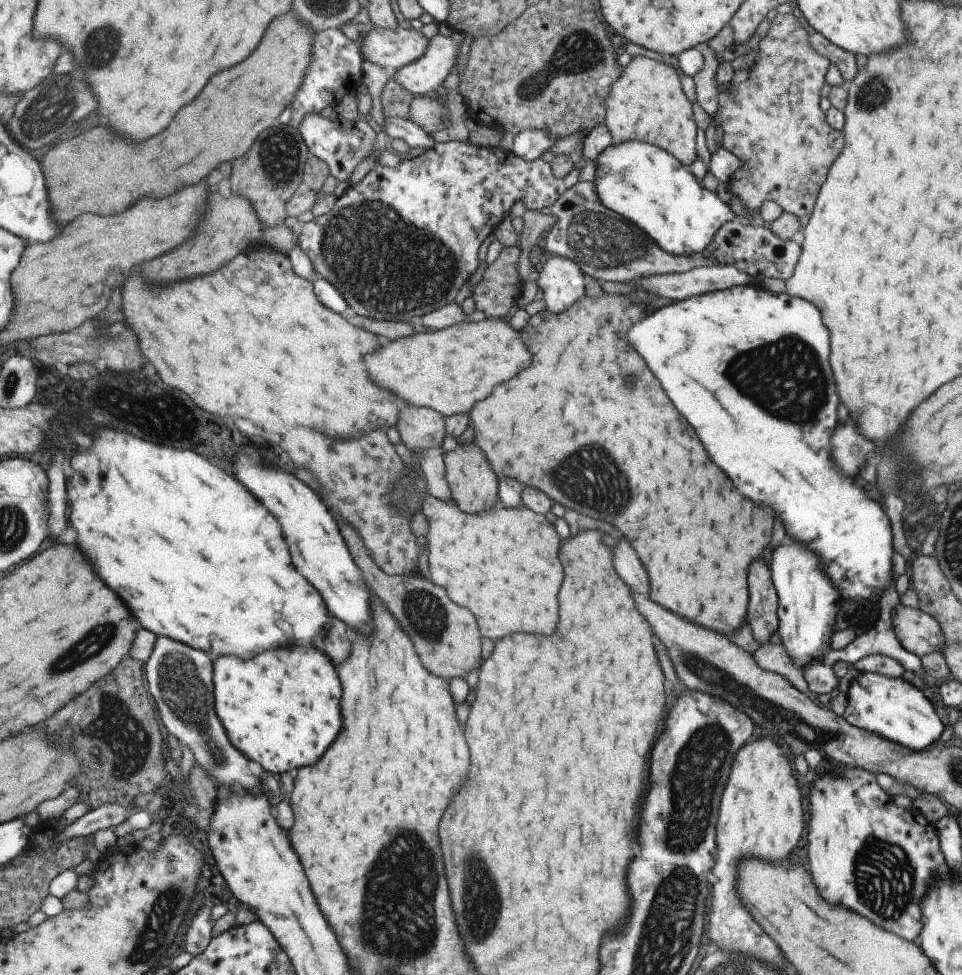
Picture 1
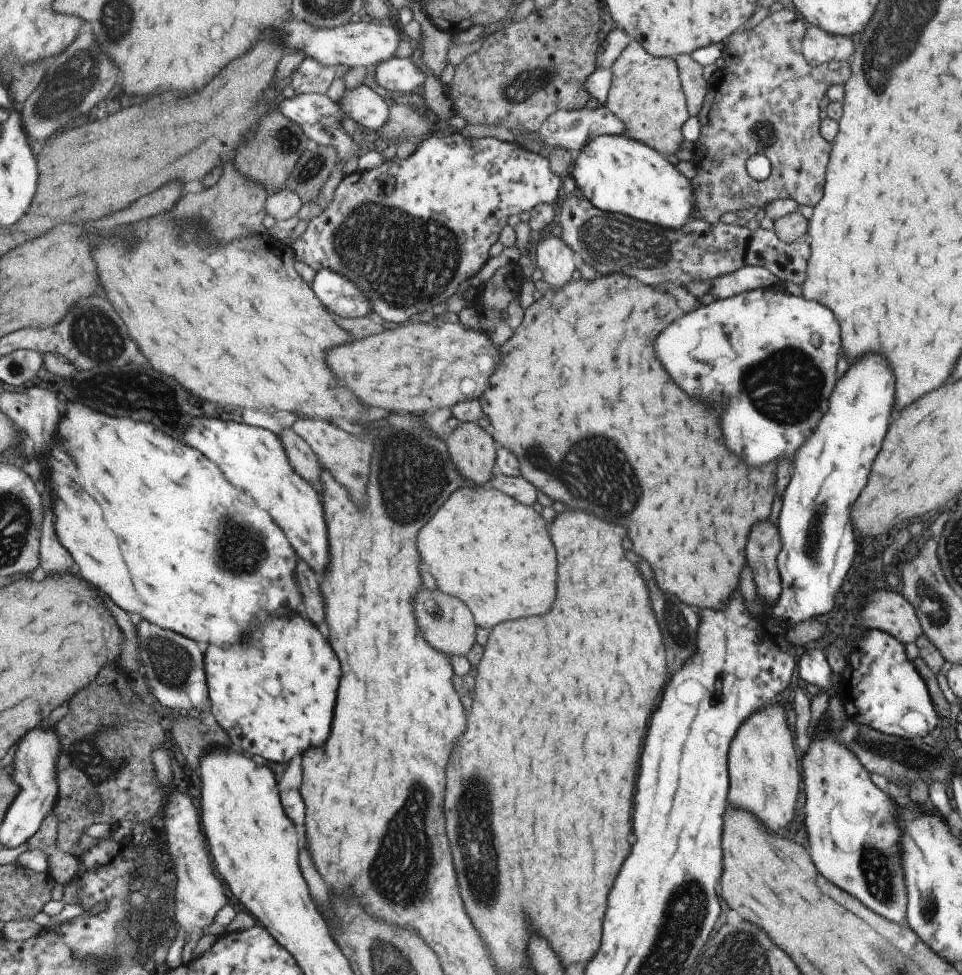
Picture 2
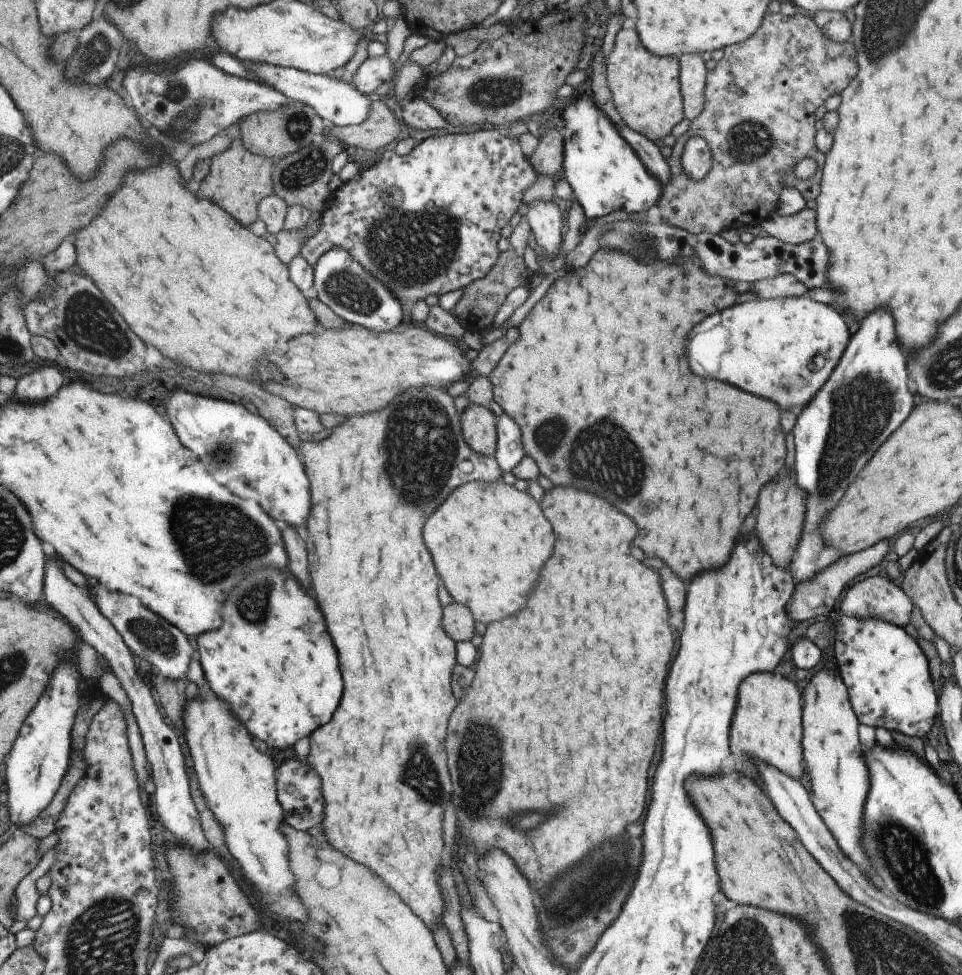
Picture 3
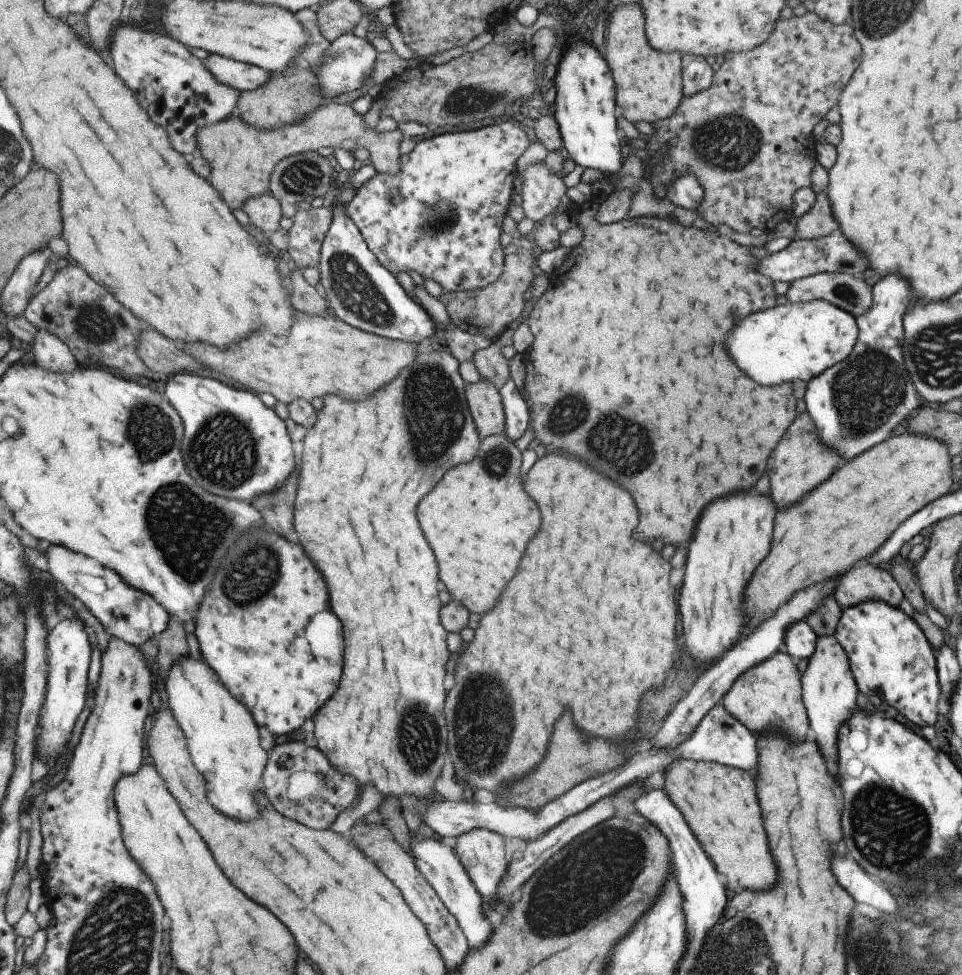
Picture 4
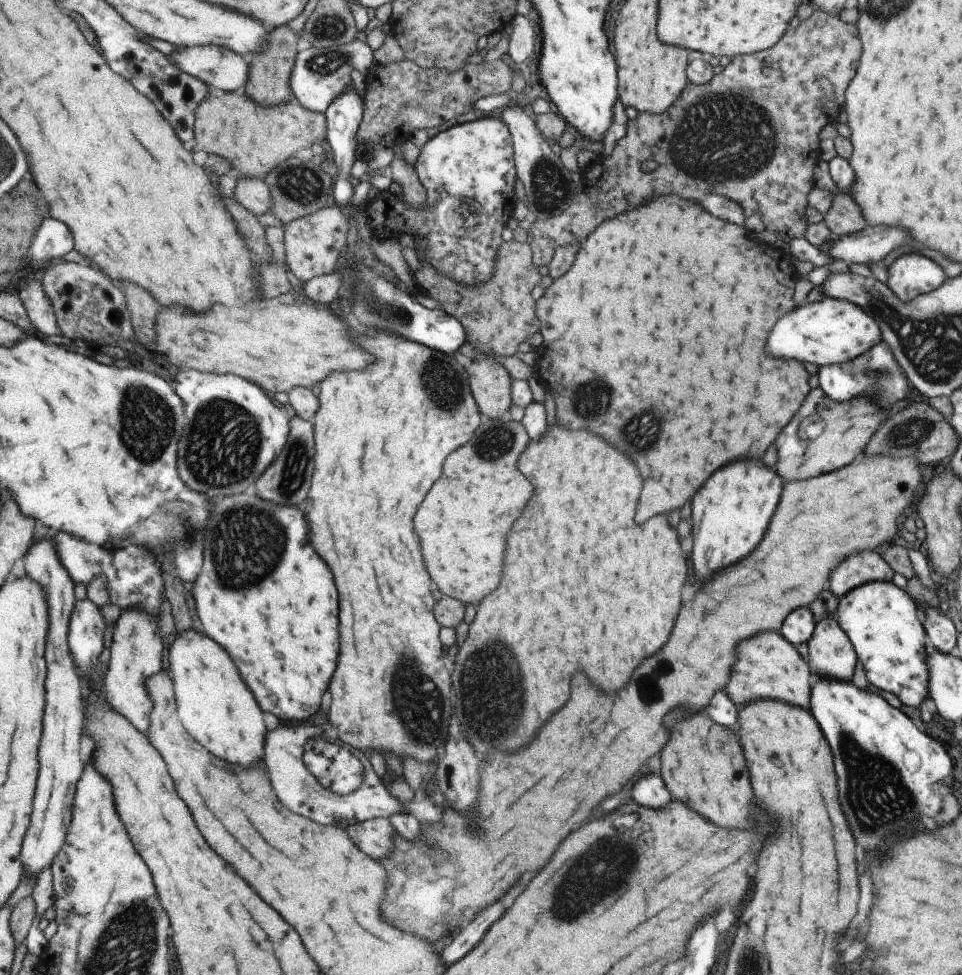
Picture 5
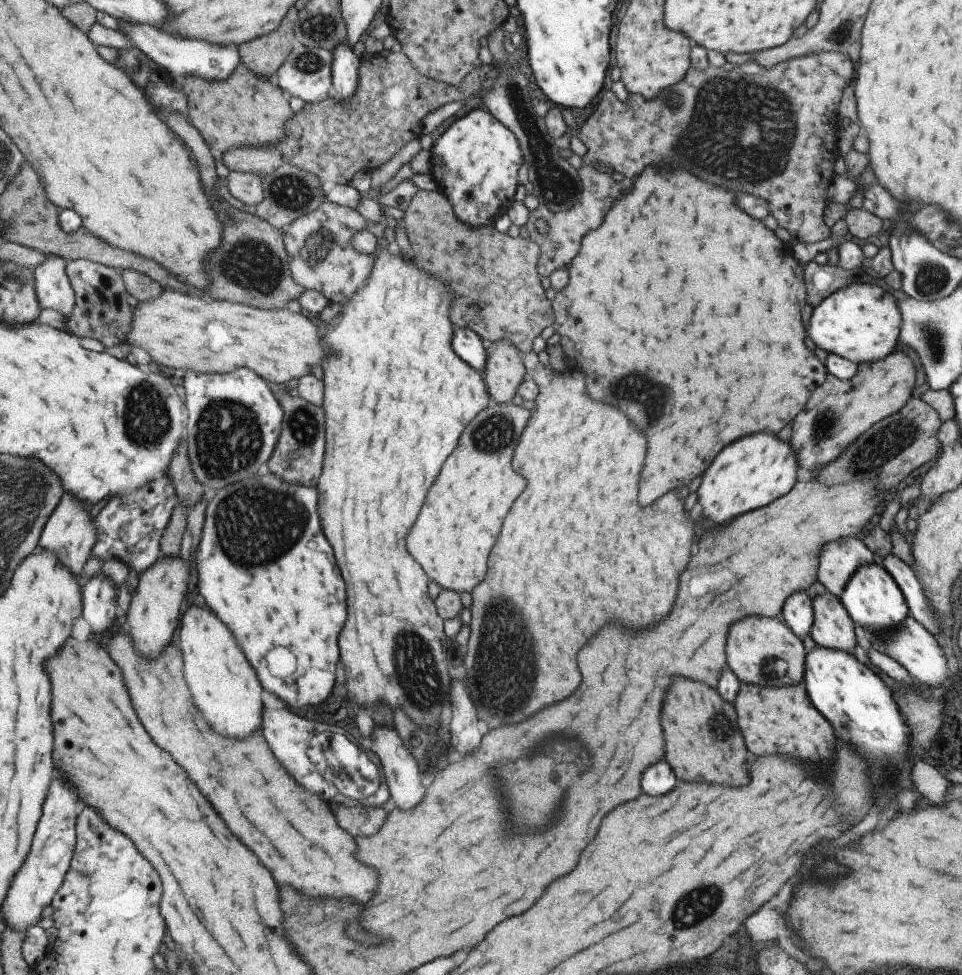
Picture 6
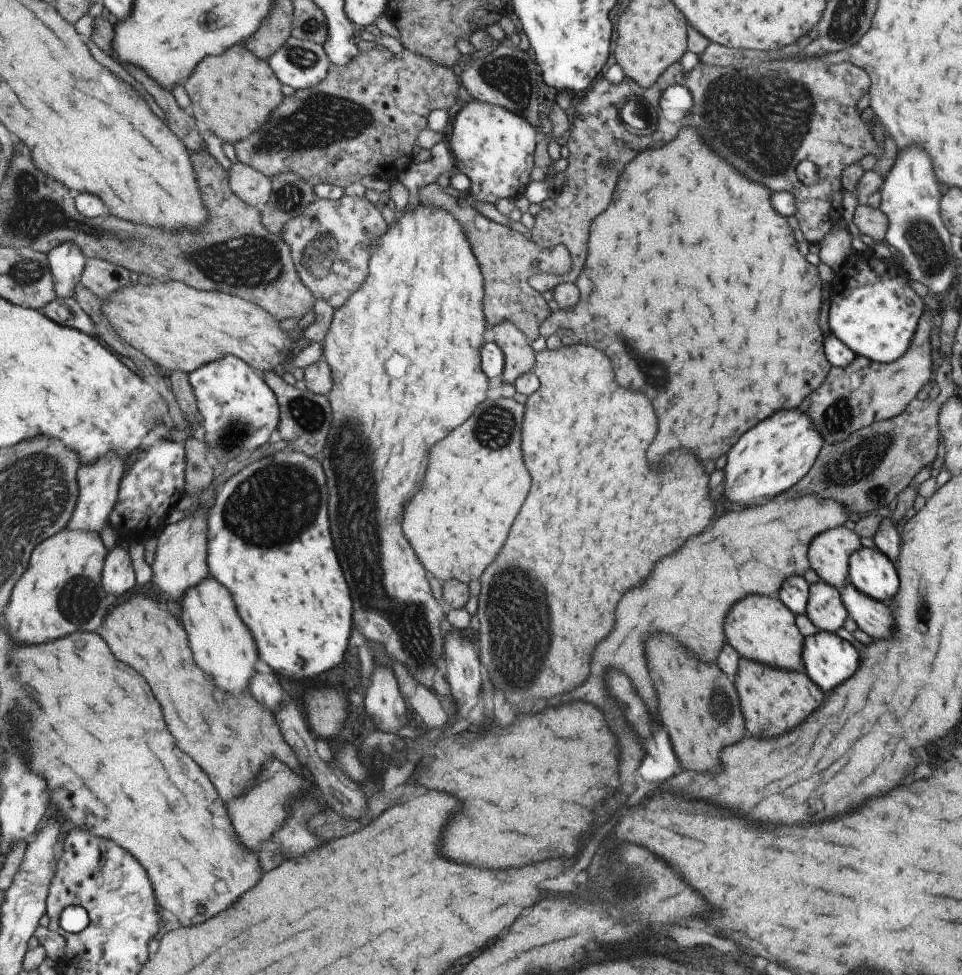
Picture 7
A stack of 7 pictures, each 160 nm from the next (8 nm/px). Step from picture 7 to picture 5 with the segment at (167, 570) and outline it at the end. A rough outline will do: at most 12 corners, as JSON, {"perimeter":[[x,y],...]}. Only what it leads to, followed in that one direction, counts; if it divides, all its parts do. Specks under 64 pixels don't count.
{"perimeter":[[122,610],[111,644],[109,704],[149,734],[145,680],[163,670],[159,620]]}

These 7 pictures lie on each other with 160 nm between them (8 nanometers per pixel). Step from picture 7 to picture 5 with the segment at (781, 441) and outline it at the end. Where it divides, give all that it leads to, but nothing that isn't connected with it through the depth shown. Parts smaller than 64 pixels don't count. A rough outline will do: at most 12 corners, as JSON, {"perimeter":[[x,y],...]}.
{"perimeter":[[759,458],[717,468],[691,500],[701,578],[761,540],[784,480]]}

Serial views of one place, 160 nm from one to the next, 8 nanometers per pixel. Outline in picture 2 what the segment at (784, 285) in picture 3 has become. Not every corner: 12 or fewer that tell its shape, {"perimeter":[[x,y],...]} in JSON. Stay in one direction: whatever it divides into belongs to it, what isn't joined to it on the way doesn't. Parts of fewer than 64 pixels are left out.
{"perimeter":[[741,267],[712,279],[719,299],[781,282],[763,267]]}

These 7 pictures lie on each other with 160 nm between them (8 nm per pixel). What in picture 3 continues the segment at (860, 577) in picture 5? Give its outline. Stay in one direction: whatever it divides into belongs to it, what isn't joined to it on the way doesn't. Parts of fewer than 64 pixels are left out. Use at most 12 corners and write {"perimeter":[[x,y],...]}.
{"perimeter":[[893,580],[850,586],[837,612],[904,628],[912,605]]}

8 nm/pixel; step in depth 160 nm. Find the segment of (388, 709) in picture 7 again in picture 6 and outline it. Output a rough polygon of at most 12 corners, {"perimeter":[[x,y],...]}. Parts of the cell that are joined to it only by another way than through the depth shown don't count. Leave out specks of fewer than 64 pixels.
{"perimeter":[[375,726],[371,752],[395,806],[413,808],[423,784],[393,726]]}

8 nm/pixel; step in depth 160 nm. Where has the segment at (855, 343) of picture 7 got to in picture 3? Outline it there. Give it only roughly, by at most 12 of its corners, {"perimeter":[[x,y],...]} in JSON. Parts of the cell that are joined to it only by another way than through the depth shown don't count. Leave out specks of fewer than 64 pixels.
{"perimeter":[[804,295],[705,318],[691,372],[796,413],[849,338]]}

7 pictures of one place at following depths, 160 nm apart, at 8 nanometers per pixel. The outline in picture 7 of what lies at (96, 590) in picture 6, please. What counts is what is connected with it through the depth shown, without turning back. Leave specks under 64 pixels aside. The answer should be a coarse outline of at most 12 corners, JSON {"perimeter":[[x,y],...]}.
{"perimeter":[[115,544],[104,586],[121,598],[137,586],[129,547]]}

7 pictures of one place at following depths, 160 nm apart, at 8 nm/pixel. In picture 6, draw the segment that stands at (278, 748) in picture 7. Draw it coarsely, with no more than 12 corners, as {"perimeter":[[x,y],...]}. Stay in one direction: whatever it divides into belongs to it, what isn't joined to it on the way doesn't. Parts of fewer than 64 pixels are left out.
{"perimeter":[[117,634],[135,708],[227,826],[307,896],[369,900],[375,870],[261,730],[209,726],[183,652]]}

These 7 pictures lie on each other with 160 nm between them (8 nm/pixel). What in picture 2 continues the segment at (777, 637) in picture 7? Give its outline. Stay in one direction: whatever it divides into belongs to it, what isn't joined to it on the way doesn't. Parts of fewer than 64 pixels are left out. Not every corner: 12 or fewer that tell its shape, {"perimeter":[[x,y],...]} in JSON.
{"perimeter":[[785,708],[755,709],[729,744],[727,804],[771,832],[795,816]]}

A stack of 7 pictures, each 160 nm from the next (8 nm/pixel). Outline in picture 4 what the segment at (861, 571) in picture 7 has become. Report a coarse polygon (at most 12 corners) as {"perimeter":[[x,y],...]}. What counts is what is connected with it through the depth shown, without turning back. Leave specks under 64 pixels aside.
{"perimeter":[[882,600],[841,610],[833,636],[857,691],[937,716],[935,650]]}

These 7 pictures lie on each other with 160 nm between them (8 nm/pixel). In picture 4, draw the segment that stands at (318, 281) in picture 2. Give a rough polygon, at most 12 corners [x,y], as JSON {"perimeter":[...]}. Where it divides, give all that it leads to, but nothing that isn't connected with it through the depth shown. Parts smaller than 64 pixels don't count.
{"perimeter":[[337,201],[317,266],[329,313],[433,346],[434,320]]}

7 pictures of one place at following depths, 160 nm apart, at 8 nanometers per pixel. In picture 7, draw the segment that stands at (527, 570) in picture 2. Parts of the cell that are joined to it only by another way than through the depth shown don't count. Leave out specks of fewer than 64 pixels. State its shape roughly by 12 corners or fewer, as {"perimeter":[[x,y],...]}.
{"perimeter":[[482,400],[429,450],[401,528],[477,580],[529,490],[524,406]]}

